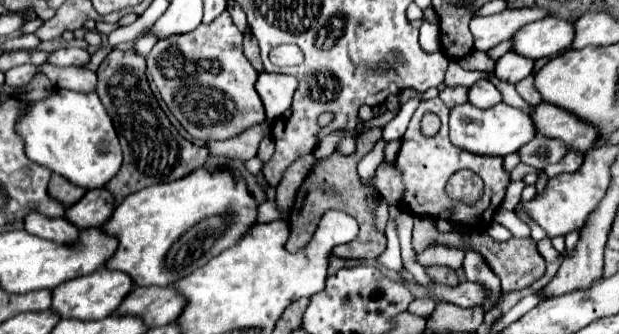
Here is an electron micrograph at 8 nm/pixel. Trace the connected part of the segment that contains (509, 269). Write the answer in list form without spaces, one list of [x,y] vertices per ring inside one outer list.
[[[417,216],[415,218],[415,228],[413,228],[413,248],[415,252],[423,252],[427,246],[431,244],[443,244],[443,246],[451,246],[451,248],[461,248],[465,252],[473,250],[477,254],[483,256],[483,260],[489,264],[489,268],[499,276],[501,280],[501,290],[503,294],[515,292],[515,290],[523,290],[527,286],[531,286],[535,280],[539,280],[545,274],[545,260],[537,250],[537,242],[533,238],[511,238],[507,242],[497,242],[491,240],[489,234],[485,232],[469,232],[469,234],[461,234],[461,232],[437,232],[433,230],[433,222],[427,222],[427,218]]]

